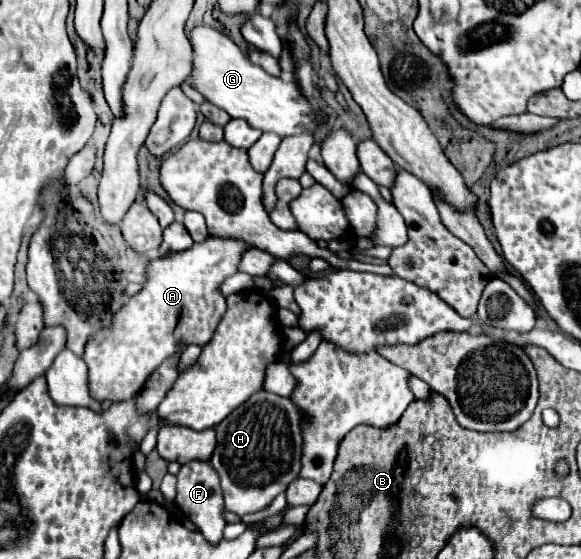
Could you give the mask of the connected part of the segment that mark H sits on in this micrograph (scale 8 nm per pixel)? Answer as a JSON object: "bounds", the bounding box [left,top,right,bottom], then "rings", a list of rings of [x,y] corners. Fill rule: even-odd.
{"bounds":[211,391,301,517],"rings":[[[257,391],[247,403],[241,403],[229,419],[223,419],[217,429],[217,447],[211,463],[221,477],[225,509],[243,517],[247,513],[261,511],[279,493],[283,493],[301,469],[301,413],[291,399]]]}

